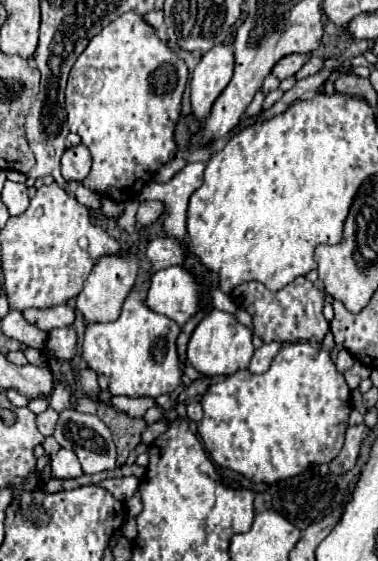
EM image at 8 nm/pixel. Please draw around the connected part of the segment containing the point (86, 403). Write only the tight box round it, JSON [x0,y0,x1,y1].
[78,397,148,467]

